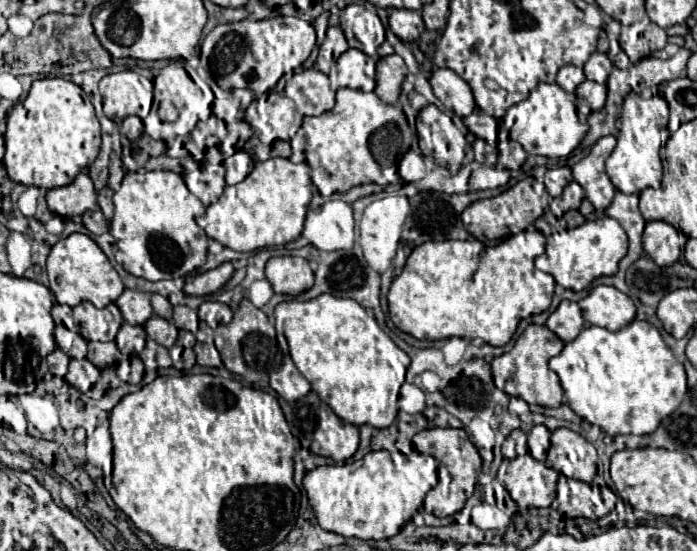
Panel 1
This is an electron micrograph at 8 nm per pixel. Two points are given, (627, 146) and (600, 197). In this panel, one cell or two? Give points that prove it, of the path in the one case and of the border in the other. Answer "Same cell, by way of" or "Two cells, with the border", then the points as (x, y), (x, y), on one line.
Two cells, with the border (616, 136), (617, 144), (610, 157), (606, 160), (605, 169), (617, 191)

